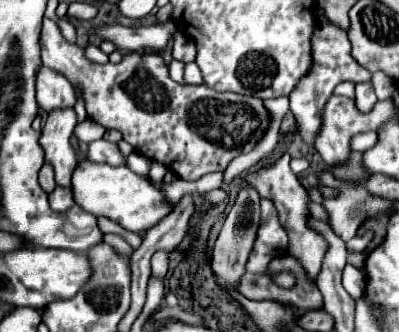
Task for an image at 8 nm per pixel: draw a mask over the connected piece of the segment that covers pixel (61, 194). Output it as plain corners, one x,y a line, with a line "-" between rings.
58,185
58,187
50,193
48,201
50,201
50,209
52,209
52,211
64,213
64,211
68,211
68,209
74,205
72,189
70,189
70,187
60,187
60,185

